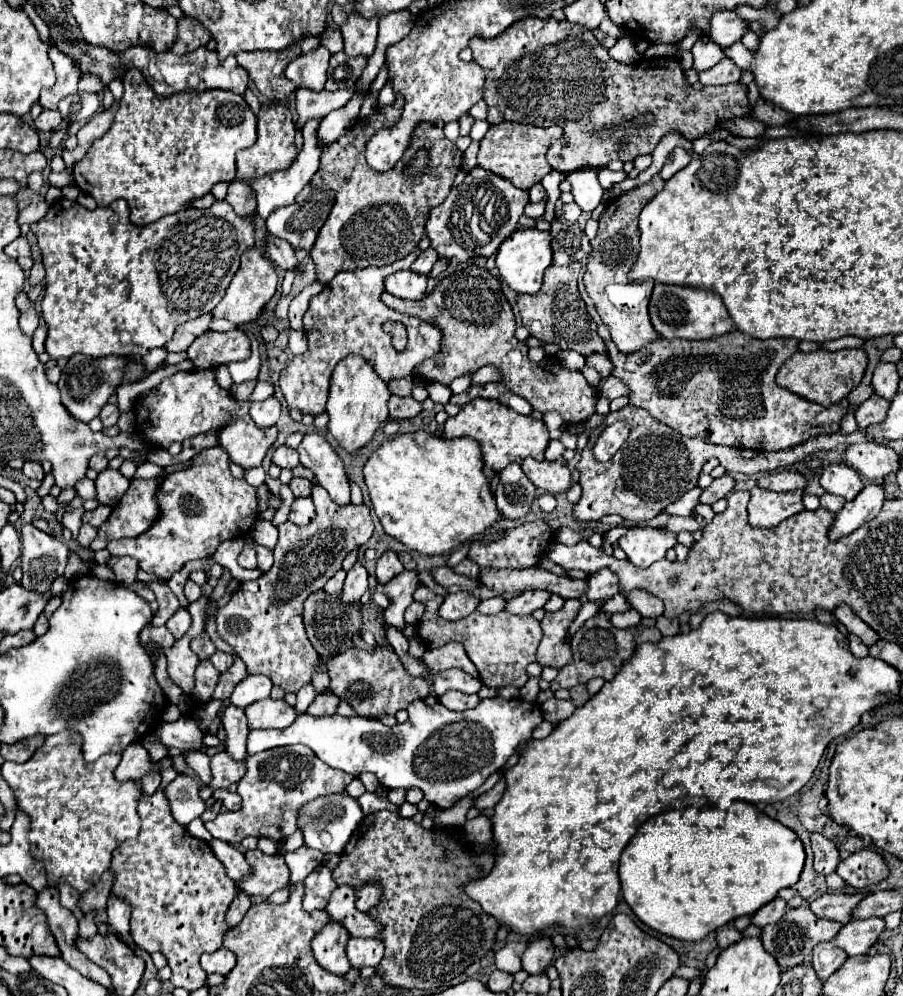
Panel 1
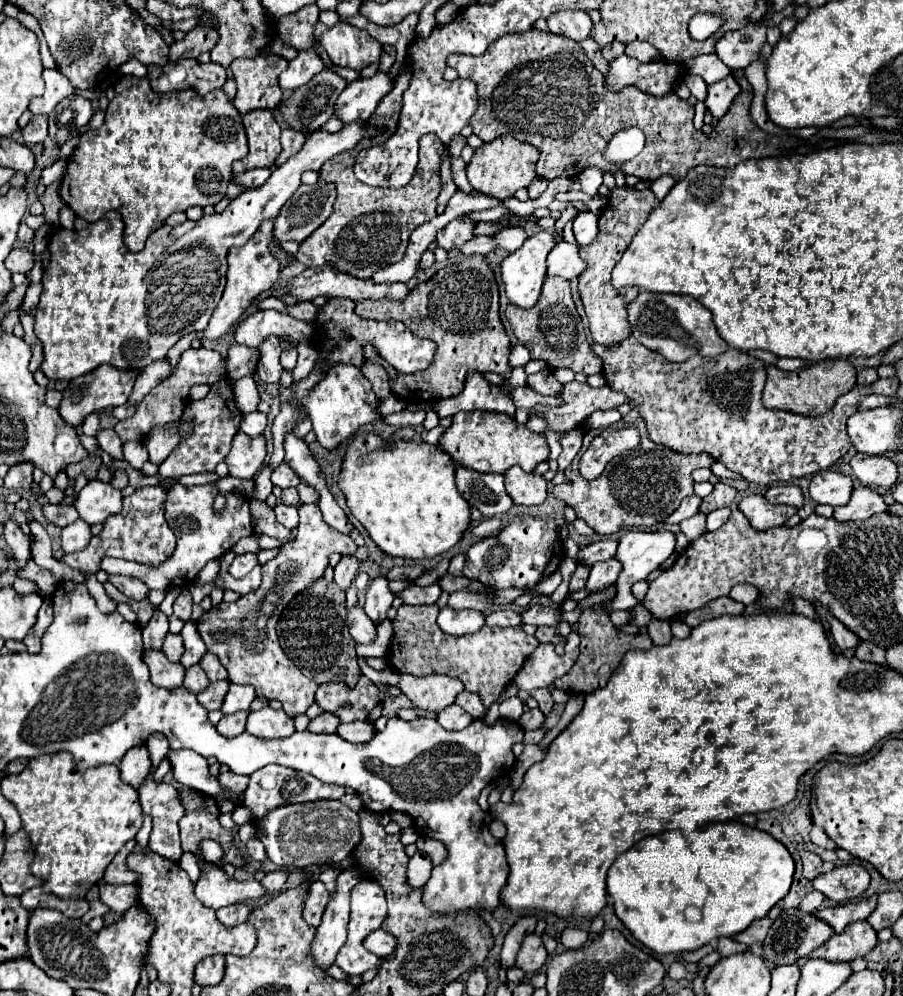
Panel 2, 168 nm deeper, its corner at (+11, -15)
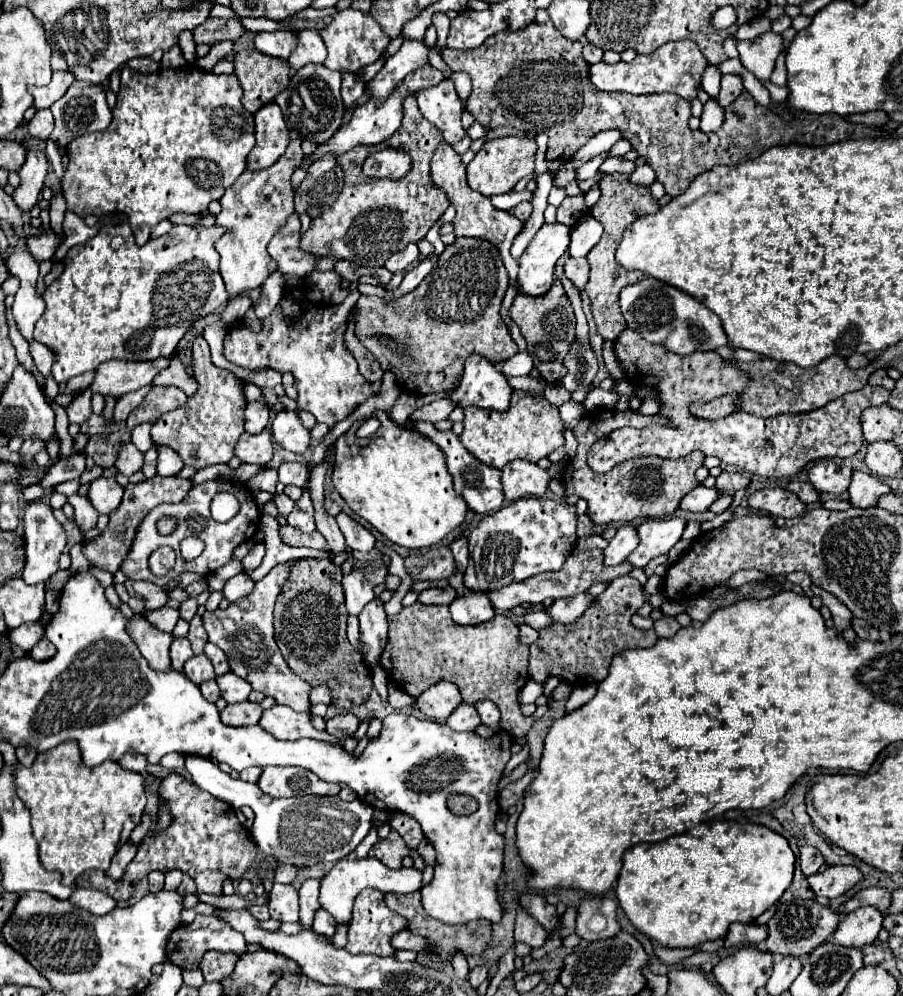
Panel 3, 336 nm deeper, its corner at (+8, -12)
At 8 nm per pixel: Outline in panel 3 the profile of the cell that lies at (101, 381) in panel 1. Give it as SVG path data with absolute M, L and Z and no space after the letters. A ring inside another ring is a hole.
M161 359L161 361L105 361L95 371L95 379L89 385L89 389L93 393L101 393L103 397L111 395L111 397L119 399L129 391L135 391L143 385L149 385L161 373L161 369L165 369L165 365L169 365L169 359Z

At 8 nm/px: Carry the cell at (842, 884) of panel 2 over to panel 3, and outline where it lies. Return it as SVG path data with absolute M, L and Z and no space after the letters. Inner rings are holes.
M833 865L811 875L807 881L815 895L833 899L853 889L861 881L861 871L853 865Z

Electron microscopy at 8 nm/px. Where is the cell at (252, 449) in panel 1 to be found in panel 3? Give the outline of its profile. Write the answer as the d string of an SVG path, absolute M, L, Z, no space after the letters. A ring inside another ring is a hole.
M269 429L261 431L259 435L243 433L235 445L235 455L243 463L255 463L265 467L273 457L273 443L271 443Z

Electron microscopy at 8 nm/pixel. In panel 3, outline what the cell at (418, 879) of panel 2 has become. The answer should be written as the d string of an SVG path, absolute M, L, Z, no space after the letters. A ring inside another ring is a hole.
M347 857L335 863L333 869L321 879L319 903L323 909L327 909L335 917L337 925L347 925L351 921L353 901L365 887L379 887L379 891L383 893L389 893L389 891L391 893L413 893L413 891L419 891L421 885L423 885L423 873L417 867L401 867L395 871L373 857L365 857L365 859Z

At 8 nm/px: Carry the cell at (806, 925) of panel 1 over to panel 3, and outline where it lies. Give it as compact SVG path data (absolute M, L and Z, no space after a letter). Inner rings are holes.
M793 899L793 901L781 901L777 913L773 919L767 923L769 927L769 937L765 939L765 947L771 953L779 955L803 955L811 953L817 945L825 943L837 929L839 925L839 913L833 911L831 907L823 907L817 901L805 901L805 899Z

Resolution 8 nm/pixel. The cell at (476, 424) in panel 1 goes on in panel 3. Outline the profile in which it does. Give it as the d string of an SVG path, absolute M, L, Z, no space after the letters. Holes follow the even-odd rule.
M513 391L509 411L501 413L477 407L465 407L463 411L465 429L459 439L469 453L473 453L489 467L503 469L513 459L527 459L531 463L537 463L565 443L563 421L559 419L557 407L551 407L545 399L535 399L523 391Z

